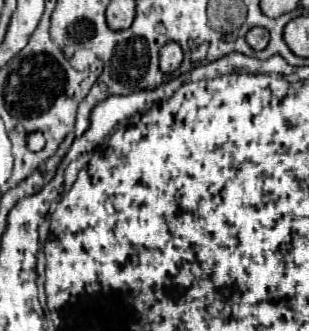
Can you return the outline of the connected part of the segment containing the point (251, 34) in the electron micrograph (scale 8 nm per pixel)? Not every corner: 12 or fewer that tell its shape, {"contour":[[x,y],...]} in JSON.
{"contour":[[250,28],[246,42],[252,50],[264,50],[270,42],[266,28]]}

